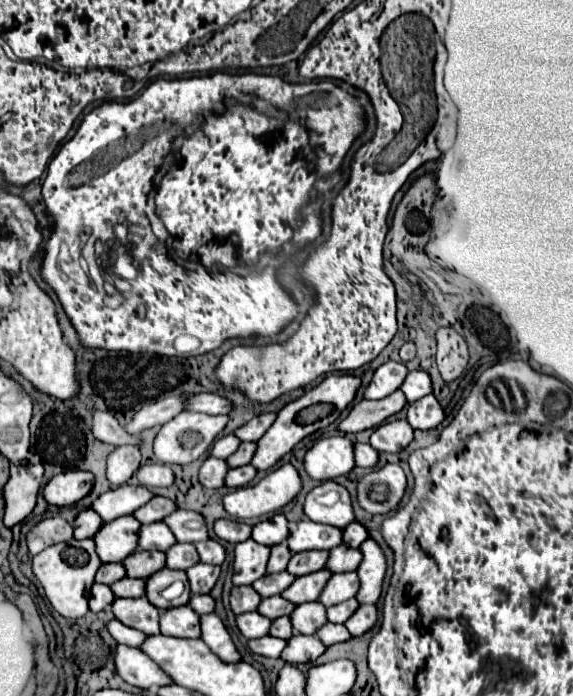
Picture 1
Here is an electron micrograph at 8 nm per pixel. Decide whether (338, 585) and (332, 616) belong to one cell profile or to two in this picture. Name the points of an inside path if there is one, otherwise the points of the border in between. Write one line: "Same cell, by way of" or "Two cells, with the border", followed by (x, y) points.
Two cells, with the border (327, 609), (331, 606), (335, 606), (335, 604), (346, 602), (347, 600), (350, 600), (351, 598), (355, 597)

